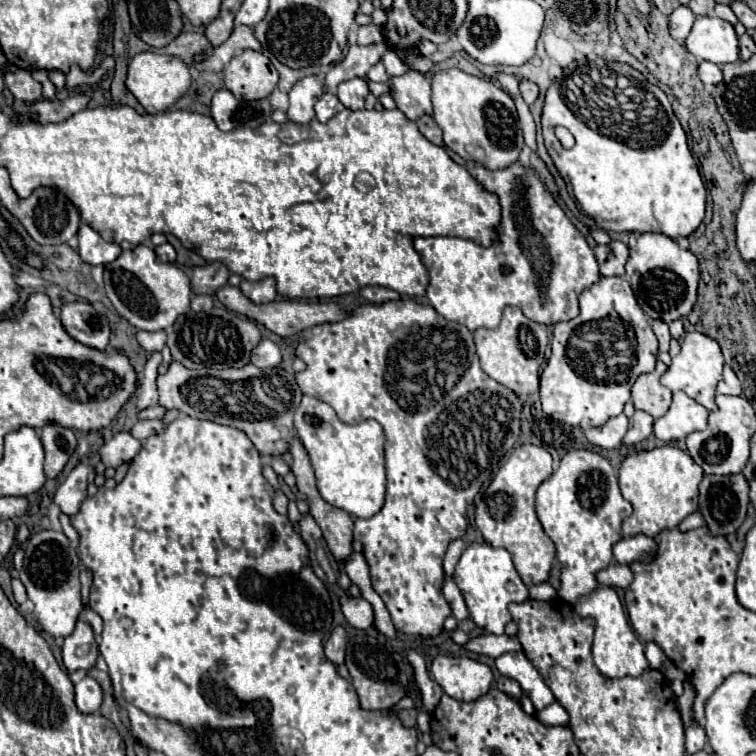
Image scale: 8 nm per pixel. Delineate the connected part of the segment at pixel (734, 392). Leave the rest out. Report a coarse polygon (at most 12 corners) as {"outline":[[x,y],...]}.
{"outline":[[730,366],[718,384],[720,394],[740,396],[740,380]]}

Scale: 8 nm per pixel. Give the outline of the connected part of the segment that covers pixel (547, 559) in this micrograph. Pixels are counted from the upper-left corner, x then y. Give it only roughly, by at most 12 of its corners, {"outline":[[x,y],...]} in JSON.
{"outline":[[516,446],[476,504],[476,526],[506,548],[526,586],[556,556],[534,494],[552,456]]}

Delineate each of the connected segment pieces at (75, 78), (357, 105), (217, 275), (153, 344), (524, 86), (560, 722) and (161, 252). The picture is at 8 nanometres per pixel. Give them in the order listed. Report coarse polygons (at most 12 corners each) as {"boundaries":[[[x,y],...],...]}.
{"boundaries":[[[78,66],[66,76],[66,86],[74,88],[78,84],[88,84],[90,76]],[[342,82],[336,96],[348,110],[362,110],[368,84]],[[220,262],[194,268],[194,294],[216,294],[230,272]],[[136,332],[138,344],[146,352],[160,352],[166,332]],[[520,80],[526,104],[534,104],[538,94],[538,86],[530,80]],[[558,702],[540,710],[546,726],[568,726],[570,720]],[[170,244],[154,246],[158,262],[174,262],[176,250]]]}

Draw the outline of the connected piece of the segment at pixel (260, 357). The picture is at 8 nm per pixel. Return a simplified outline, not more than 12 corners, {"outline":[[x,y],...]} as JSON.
{"outline":[[262,340],[252,352],[252,364],[266,370],[282,360],[272,340]]}

